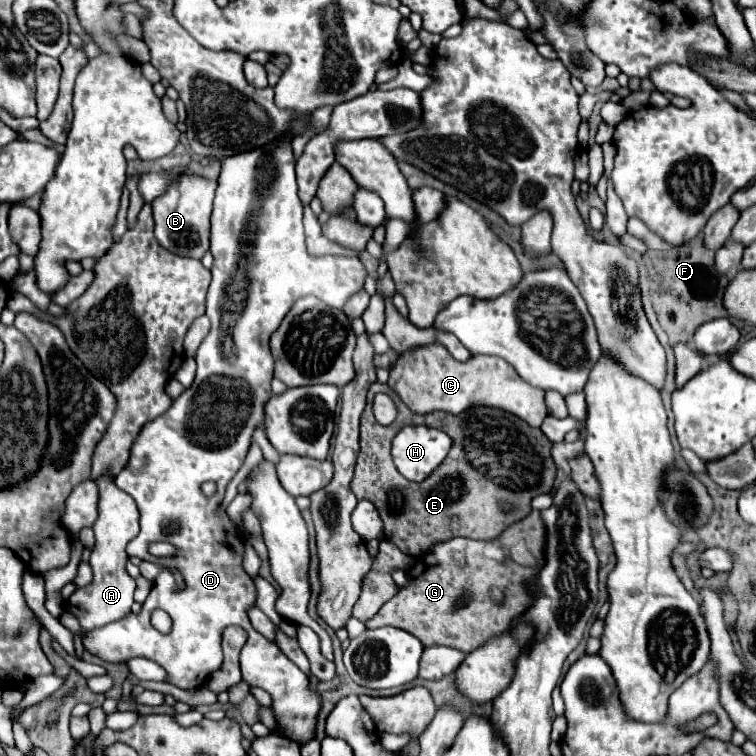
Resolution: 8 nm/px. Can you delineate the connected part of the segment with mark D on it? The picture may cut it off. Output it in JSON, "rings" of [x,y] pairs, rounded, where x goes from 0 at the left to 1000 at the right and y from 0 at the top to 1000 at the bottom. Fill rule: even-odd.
{"rings":[[[374,185],[369,190],[358,190],[358,196],[340,196],[337,201],[321,201],[316,206],[303,206],[292,214],[292,233],[279,286],[279,336],[282,336],[282,370],[274,386],[274,418],[279,423],[279,439],[263,458],[261,476],[261,497],[229,537],[205,558],[194,561],[189,571],[184,571],[176,593],[171,614],[160,622],[152,640],[163,651],[173,653],[187,677],[187,704],[168,720],[168,733],[181,735],[187,741],[202,743],[202,735],[194,730],[197,717],[224,717],[234,725],[231,735],[205,738],[205,746],[234,751],[247,772],[245,780],[231,783],[231,765],[224,754],[216,754],[205,775],[192,794],[184,812],[173,812],[157,823],[142,825],[110,841],[112,857],[136,876],[168,876],[171,870],[189,868],[210,881],[216,881],[224,892],[224,905],[231,905],[245,913],[263,910],[271,897],[292,881],[292,841],[300,828],[319,828],[329,844],[319,860],[319,889],[321,899],[329,907],[343,907],[358,918],[358,939],[366,952],[366,966],[393,981],[403,984],[417,976],[419,944],[425,939],[425,918],[411,913],[409,897],[369,860],[366,852],[356,849],[348,839],[343,839],[327,815],[327,807],[337,802],[340,778],[329,759],[321,754],[321,714],[300,683],[295,667],[298,646],[306,632],[313,627],[332,590],[332,579],[340,563],[348,561],[351,534],[358,526],[358,503],[361,503],[361,471],[356,466],[356,444],[369,434],[374,418],[382,413],[385,402],[401,392],[419,392],[438,407],[454,407],[454,399],[470,386],[480,381],[480,370],[485,365],[483,352],[475,341],[456,339],[411,339],[403,328],[401,310],[401,270],[393,259],[390,241],[390,217],[388,217],[385,188]],[[282,635],[287,640],[287,651],[282,656],[271,656],[266,651],[266,640]],[[206,806],[235,811],[222,811],[228,820],[224,839],[213,839],[200,828],[200,812]]]}

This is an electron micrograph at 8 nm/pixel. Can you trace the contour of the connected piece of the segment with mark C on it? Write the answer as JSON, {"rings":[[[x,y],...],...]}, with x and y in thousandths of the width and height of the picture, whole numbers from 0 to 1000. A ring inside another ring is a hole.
{"rings":[[[565,455],[533,466],[525,481],[517,487],[515,511],[528,521],[528,526],[541,537],[541,542],[552,548],[565,548],[573,542],[589,542],[597,548],[607,548],[620,537],[652,537],[665,540],[694,556],[697,561],[716,566],[724,540],[721,540],[721,519],[700,511],[689,497],[671,481],[655,471],[623,471],[618,479],[602,476],[586,455]]]}

